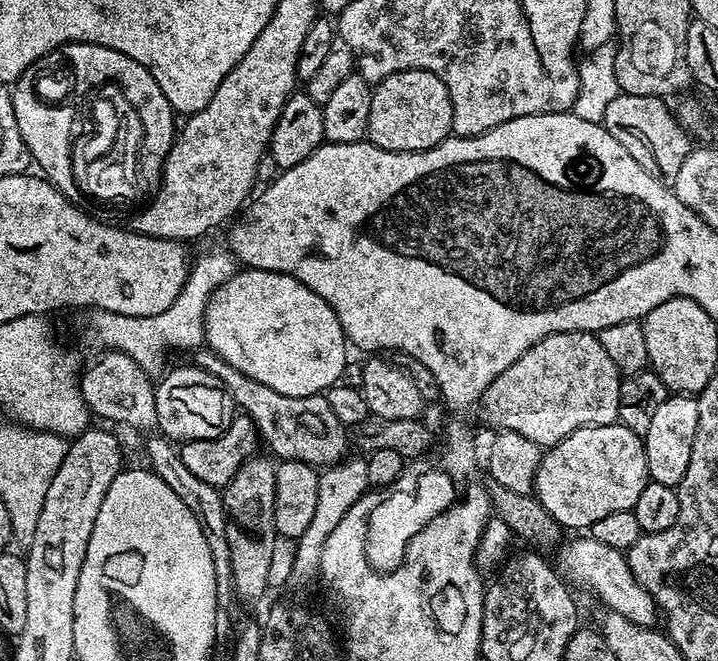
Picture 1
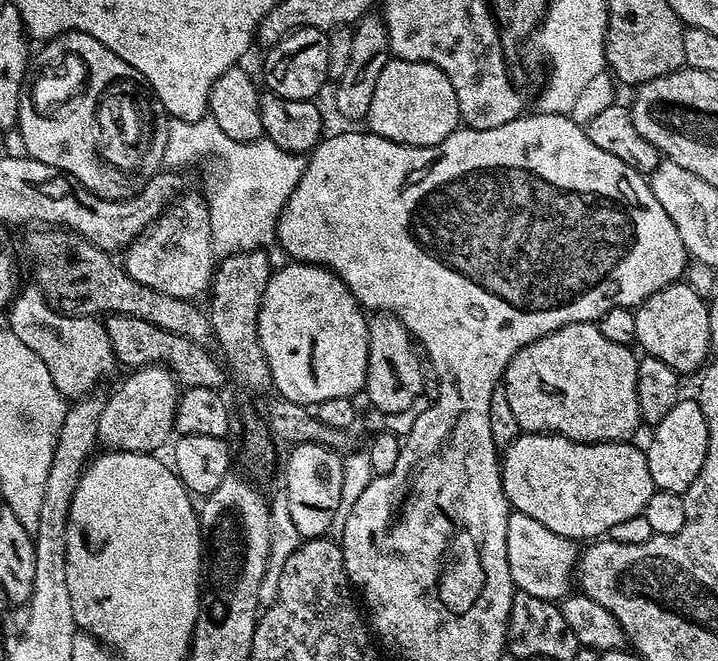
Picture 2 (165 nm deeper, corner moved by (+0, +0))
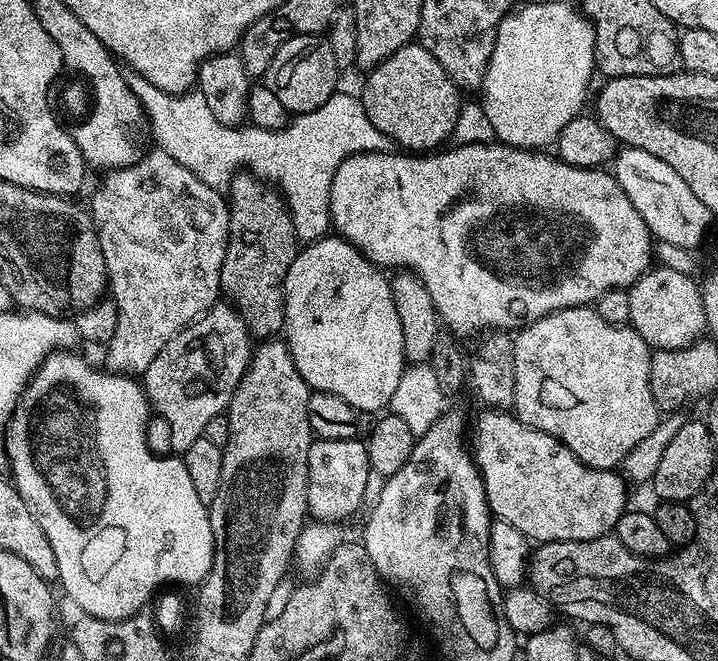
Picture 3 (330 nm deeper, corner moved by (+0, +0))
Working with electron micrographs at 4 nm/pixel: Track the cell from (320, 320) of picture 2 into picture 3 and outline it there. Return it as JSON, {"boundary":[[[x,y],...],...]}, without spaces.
{"boundary":[[[329,234],[322,236],[318,240],[305,243],[299,249],[294,258],[294,262],[290,262],[290,270],[284,279],[284,327],[282,329],[283,339],[288,341],[288,349],[294,358],[294,366],[298,366],[298,374],[302,374],[302,378],[308,384],[309,389],[318,392],[329,392],[330,394],[338,394],[338,398],[346,398],[346,402],[350,402],[350,406],[356,408],[357,413],[376,412],[387,409],[398,387],[399,380],[403,378],[406,361],[404,358],[404,343],[402,342],[402,322],[398,319],[398,306],[394,306],[394,298],[392,297],[392,286],[389,277],[385,275],[381,269],[377,268],[363,256],[363,254],[345,240],[339,234]]]}

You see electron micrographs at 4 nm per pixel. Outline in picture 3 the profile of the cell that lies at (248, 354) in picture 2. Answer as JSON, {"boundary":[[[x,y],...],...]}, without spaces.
{"boundary":[[[247,170],[237,172],[228,183],[226,199],[228,241],[222,258],[220,291],[240,313],[253,337],[275,337],[284,327],[284,279],[298,251],[292,213],[273,185]]]}

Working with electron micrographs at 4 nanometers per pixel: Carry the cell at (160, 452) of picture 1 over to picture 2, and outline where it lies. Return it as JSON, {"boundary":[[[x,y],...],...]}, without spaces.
{"boundary":[[[35,286],[21,287],[8,305],[6,315],[6,328],[42,358],[55,386],[69,401],[75,402],[82,396],[95,393],[96,383],[103,378],[104,372],[118,368],[103,319],[95,315],[69,315],[61,312],[53,308],[51,302]]]}

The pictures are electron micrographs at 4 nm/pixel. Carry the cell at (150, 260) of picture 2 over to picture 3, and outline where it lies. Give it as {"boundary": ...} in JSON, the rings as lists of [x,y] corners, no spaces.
{"boundary":[[[159,150],[145,151],[144,157],[138,162],[125,168],[109,171],[105,176],[108,177],[97,186],[96,193],[92,196],[92,204],[90,203],[92,221],[96,224],[98,242],[102,246],[102,258],[106,258],[110,298],[116,304],[116,329],[107,342],[106,351],[108,353],[105,354],[104,360],[108,363],[105,364],[107,371],[140,378],[150,366],[150,362],[154,362],[154,358],[158,358],[158,354],[162,354],[162,346],[166,346],[166,342],[170,342],[170,338],[177,336],[192,321],[203,316],[213,304],[217,303],[218,297],[221,295],[220,271],[228,241],[228,201],[217,189],[206,186],[206,182],[202,182],[197,176],[190,174],[190,170],[186,170],[186,166],[174,162],[174,158],[170,158],[170,154]]]}

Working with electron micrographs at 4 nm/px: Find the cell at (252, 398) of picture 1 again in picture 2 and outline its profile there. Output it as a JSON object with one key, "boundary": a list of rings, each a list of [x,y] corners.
{"boundary":[[[109,315],[104,320],[104,329],[110,338],[110,346],[114,350],[117,361],[121,365],[129,364],[129,369],[148,368],[158,364],[168,369],[184,388],[214,388],[223,389],[226,368],[219,359],[211,355],[209,349],[182,334],[172,333],[161,326],[152,325],[142,318]]]}

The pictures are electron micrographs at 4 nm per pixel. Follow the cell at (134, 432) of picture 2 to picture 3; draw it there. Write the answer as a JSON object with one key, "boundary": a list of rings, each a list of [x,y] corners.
{"boundary":[[[217,302],[187,328],[181,330],[166,346],[162,346],[162,354],[150,362],[142,377],[142,387],[148,396],[148,403],[162,419],[168,423],[168,432],[172,435],[171,451],[182,454],[194,446],[194,442],[204,439],[204,431],[210,421],[225,415],[228,405],[232,403],[232,395],[241,378],[248,371],[248,362],[254,351],[254,340],[250,335],[246,322],[240,313],[227,302]]]}

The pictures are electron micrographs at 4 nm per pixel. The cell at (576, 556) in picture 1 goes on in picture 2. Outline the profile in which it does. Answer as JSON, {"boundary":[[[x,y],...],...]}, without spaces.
{"boundary":[[[515,510],[509,511],[506,522],[506,562],[510,562],[510,578],[519,591],[535,596],[536,598],[559,602],[569,595],[574,584],[574,573],[578,568],[577,541],[568,540],[562,534],[554,534],[554,530],[546,530],[542,522],[528,517]]]}

